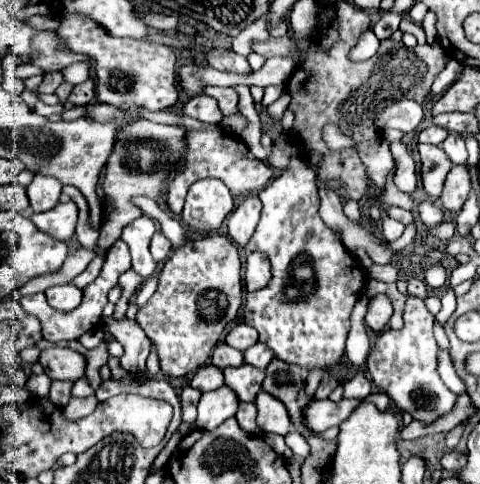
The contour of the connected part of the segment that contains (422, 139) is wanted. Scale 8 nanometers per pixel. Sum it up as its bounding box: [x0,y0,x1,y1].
[419,125,449,145]

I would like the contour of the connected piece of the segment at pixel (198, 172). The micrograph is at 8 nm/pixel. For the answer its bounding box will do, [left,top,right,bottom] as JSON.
[167,131,275,215]

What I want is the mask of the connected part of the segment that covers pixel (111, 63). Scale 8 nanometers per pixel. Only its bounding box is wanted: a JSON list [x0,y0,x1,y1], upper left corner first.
[57,15,181,111]

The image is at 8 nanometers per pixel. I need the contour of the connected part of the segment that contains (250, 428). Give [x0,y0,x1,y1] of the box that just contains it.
[237,403,259,435]

